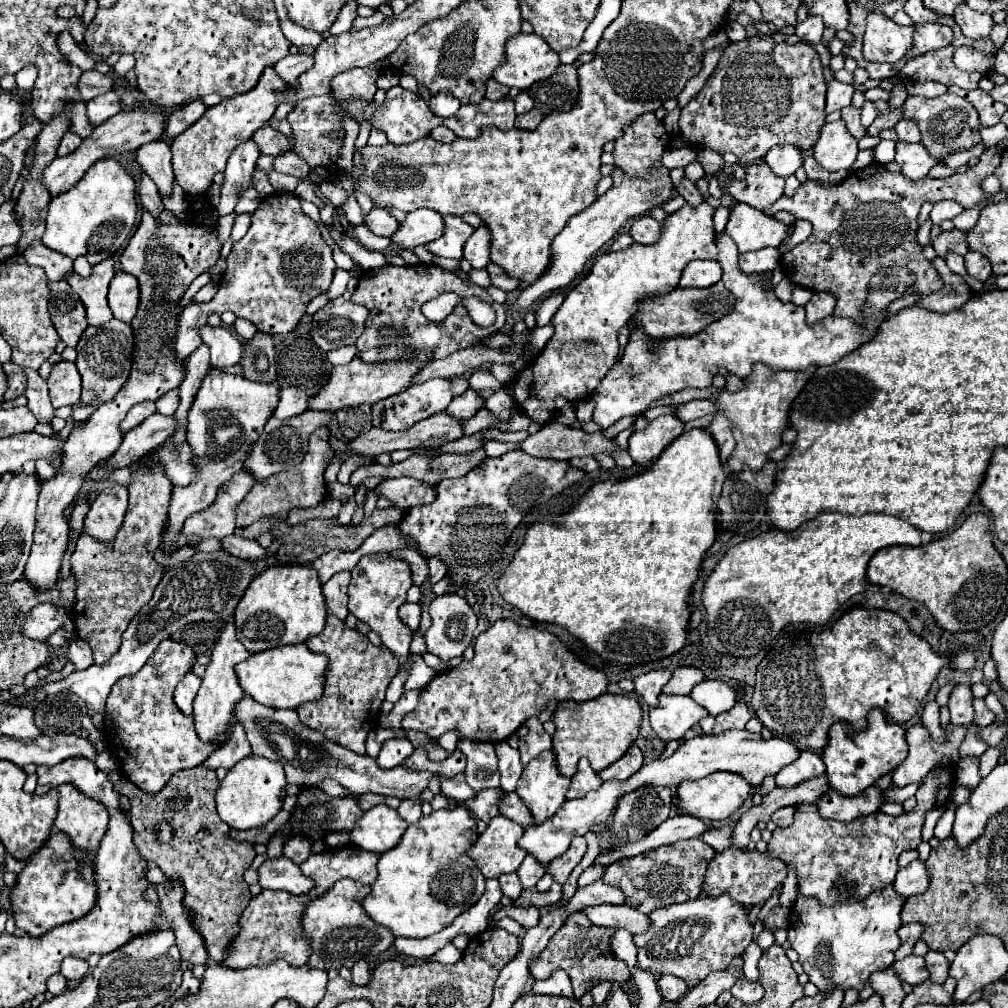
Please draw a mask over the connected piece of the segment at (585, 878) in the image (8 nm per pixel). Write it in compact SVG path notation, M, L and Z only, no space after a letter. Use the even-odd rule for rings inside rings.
M593 864L593 866L589 866L589 868L579 876L579 886L587 886L587 884L591 884L591 882L603 880L605 870L607 870L607 868L601 866L601 864Z

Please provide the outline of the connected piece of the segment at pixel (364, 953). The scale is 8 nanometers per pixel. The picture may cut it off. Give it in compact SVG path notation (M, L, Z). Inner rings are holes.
M343 878L337 880L333 888L329 888L323 896L313 898L305 904L301 928L311 946L311 954L307 960L309 968L319 968L325 972L329 972L331 968L341 970L343 966L353 968L359 960L373 958L391 946L393 934L387 928L375 924L359 906L359 902L369 894L369 890L371 888L361 882Z

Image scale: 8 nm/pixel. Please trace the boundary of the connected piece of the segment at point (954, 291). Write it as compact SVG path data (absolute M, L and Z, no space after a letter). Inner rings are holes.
M935 258L935 260L931 260L931 264L941 274L945 286L943 286L943 290L939 290L935 294L918 294L919 300L915 306L925 308L925 310L933 310L933 312L951 312L951 310L955 310L955 306L963 306L971 298L971 290L965 284L965 280L961 276L953 274L947 268L943 258Z

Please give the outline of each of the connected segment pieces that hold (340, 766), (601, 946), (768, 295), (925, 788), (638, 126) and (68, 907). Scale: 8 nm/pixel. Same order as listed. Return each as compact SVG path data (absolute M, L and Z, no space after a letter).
M245 696L243 702L239 702L239 710L235 714L237 714L237 720L243 722L243 726L245 726L253 754L283 764L289 784L317 786L323 780L331 778L331 780L339 782L351 794L375 792L375 794L383 794L383 796L395 796L399 800L409 798L417 804L423 804L421 792L427 788L427 782L433 776L429 772L411 772L401 766L381 770L377 766L375 758L355 754L355 752L327 740L319 730L311 730L309 726L303 726L299 722L295 710L267 708L249 696Z
M575 912L565 920L565 924L551 938L551 944L547 946L547 950L543 950L543 954L539 954L535 962L531 962L531 974L535 976L535 980L547 980L555 970L559 968L565 970L571 976L577 998L581 998L587 990L591 990L595 982L601 982L601 980L615 980L623 984L631 978L631 972L625 962L613 956L609 946L611 936L613 936L611 928L591 926L591 922L587 922L587 916L583 912Z
M717 234L719 264L723 268L725 286L737 296L735 308L725 318L713 322L705 330L689 338L671 338L655 340L643 330L631 330L629 344L623 350L623 358L615 364L601 384L595 388L595 412L593 420L601 428L613 426L625 416L639 416L649 410L649 406L669 394L675 394L683 388L709 388L719 368L727 372L749 378L757 362L769 366L771 370L807 370L809 366L827 366L841 360L845 354L853 352L861 344L869 342L875 336L879 322L885 316L887 306L897 300L907 288L913 286L909 270L887 268L881 274L871 278L871 290L867 300L867 314L871 314L871 326L867 330L855 330L855 322L849 318L827 318L823 326L807 326L805 310L795 304L783 304L773 290L765 292L761 288L761 278L771 274L743 274L737 266L737 246L727 238L727 234Z
M935 766L921 782L915 798L917 806L901 816L887 816L873 812L853 822L823 820L815 814L813 804L799 804L795 822L787 828L775 828L767 846L771 858L779 858L785 864L795 866L799 892L807 898L817 898L821 906L833 906L839 902L839 882L847 886L851 898L861 900L889 886L897 874L897 858L905 850L915 850L921 842L921 830L927 810L949 802L957 780L955 766Z
M643 114L639 116L621 138L615 140L613 158L615 166L619 166L627 174L627 182L609 188L603 196L599 196L587 210L573 216L567 226L555 236L551 242L551 260L545 272L527 288L519 292L519 298L515 302L515 310L529 310L537 300L541 300L545 294L553 292L555 288L569 286L585 268L585 264L593 258L593 254L607 244L607 240L613 240L621 226L625 226L627 220L637 218L641 214L649 214L653 208L665 204L673 196L673 184L669 178L669 170L661 166L661 154L669 148L669 136L663 128L663 122L655 118L655 114Z
M51 832L47 842L31 856L19 872L11 892L15 924L29 936L41 936L57 926L75 922L87 916L97 902L95 864L85 850L73 846L65 832Z

